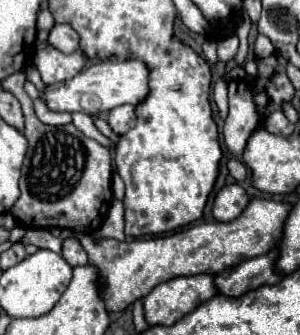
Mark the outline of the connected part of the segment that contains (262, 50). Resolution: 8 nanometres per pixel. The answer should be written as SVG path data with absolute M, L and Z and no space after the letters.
M258 34L256 42L254 42L254 52L256 52L256 58L266 58L266 56L274 54L274 46L264 34Z

